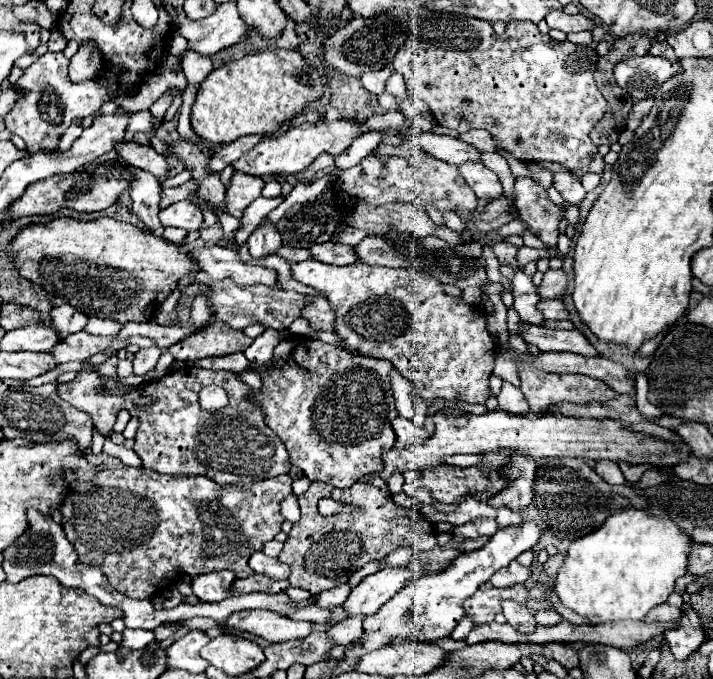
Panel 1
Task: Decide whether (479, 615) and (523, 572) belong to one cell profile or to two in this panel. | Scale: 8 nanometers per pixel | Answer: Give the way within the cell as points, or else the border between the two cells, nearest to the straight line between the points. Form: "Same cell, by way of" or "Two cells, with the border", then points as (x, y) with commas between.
Two cells, with the border (489, 581), (490, 584), (492, 584), (492, 586), (495, 586), (496, 588), (509, 588), (517, 585), (523, 586)

